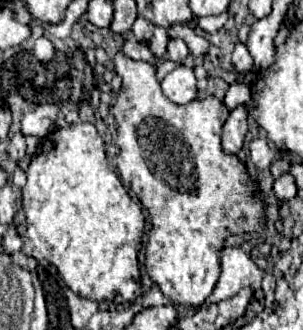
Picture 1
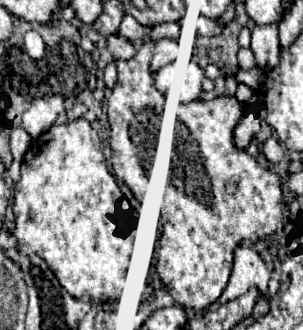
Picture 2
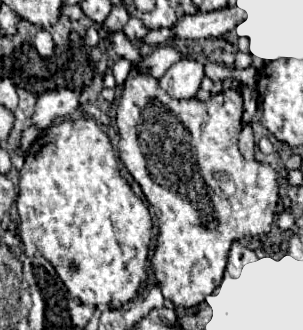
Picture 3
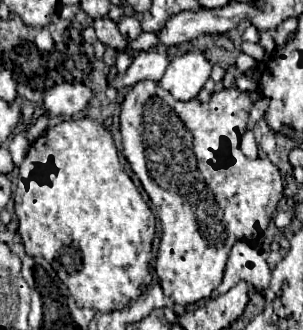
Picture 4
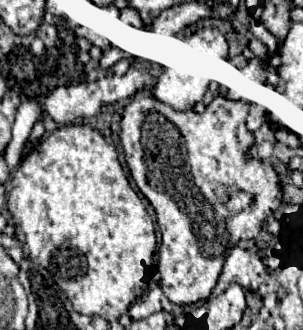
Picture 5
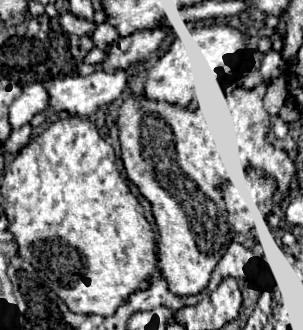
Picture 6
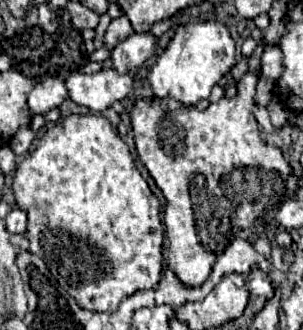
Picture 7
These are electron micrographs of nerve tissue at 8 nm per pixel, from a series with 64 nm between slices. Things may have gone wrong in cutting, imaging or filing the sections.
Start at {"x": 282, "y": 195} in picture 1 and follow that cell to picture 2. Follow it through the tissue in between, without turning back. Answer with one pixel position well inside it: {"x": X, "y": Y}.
{"x": 297, "y": 185}

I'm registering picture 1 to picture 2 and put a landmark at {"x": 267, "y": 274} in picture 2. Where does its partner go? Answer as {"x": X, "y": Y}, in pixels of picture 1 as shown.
{"x": 260, "y": 273}

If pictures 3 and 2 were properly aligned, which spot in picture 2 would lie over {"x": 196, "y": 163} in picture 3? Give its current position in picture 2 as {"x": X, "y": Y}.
{"x": 202, "y": 164}

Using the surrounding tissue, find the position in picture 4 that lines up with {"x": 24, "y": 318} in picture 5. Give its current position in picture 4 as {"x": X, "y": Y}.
{"x": 26, "y": 314}

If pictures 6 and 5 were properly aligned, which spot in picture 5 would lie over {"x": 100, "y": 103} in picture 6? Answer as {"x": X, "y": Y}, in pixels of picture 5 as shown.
{"x": 107, "y": 108}

